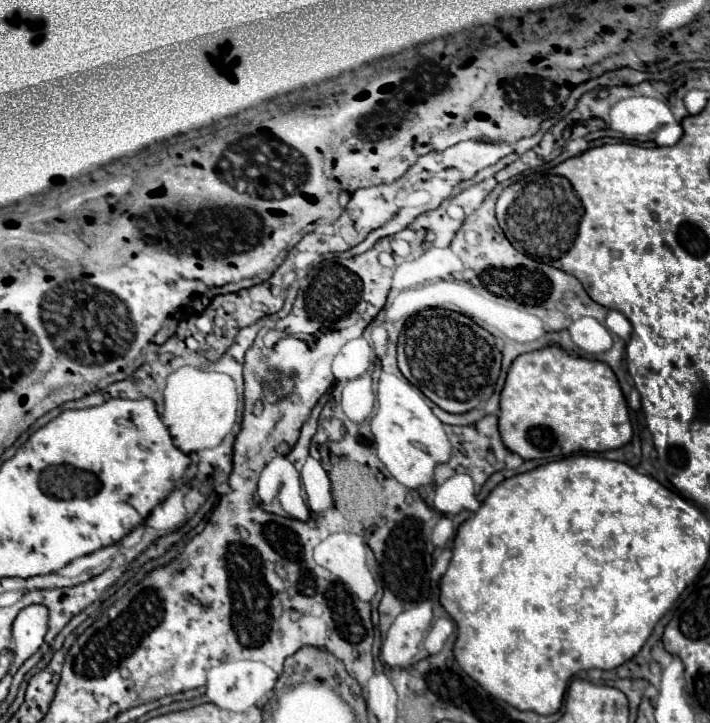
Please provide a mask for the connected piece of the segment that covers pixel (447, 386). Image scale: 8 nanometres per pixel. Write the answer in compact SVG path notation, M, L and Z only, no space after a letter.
M443 308L423 310L405 322L397 360L401 374L431 402L451 414L469 412L485 404L493 396L501 372L501 352L495 346L495 338L471 318Z

